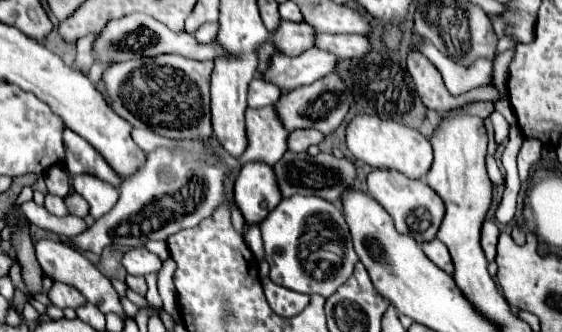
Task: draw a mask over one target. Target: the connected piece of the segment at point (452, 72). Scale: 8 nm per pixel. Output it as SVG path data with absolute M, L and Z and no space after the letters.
M430 41L424 43L422 53L438 67L446 89L454 97L462 95L470 89L490 85L490 79L492 79L492 61L490 59L478 59L474 65L462 67L462 65L456 65L454 61L450 61L446 55L442 55Z

